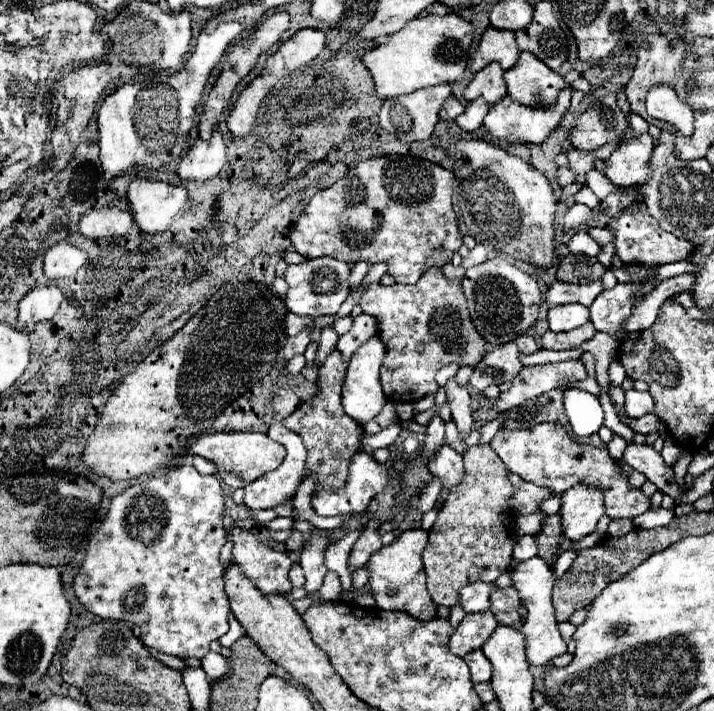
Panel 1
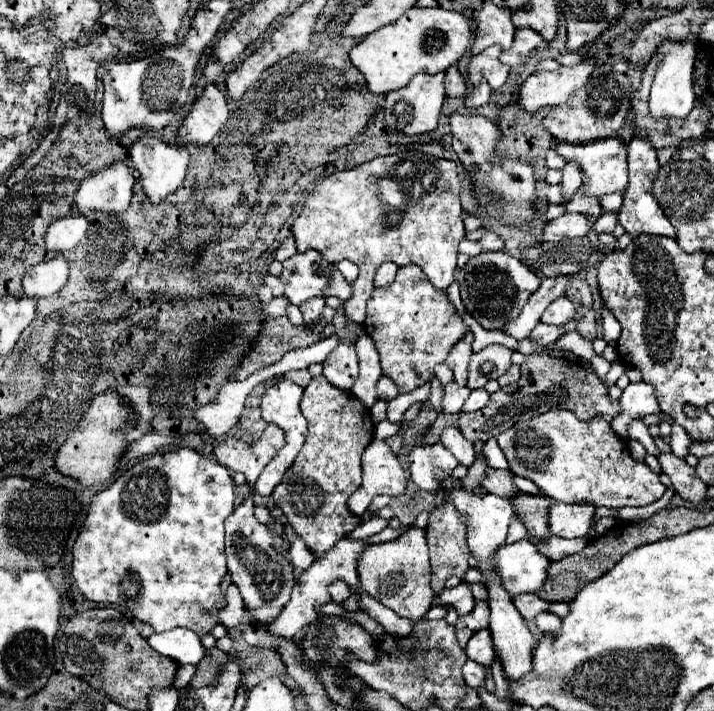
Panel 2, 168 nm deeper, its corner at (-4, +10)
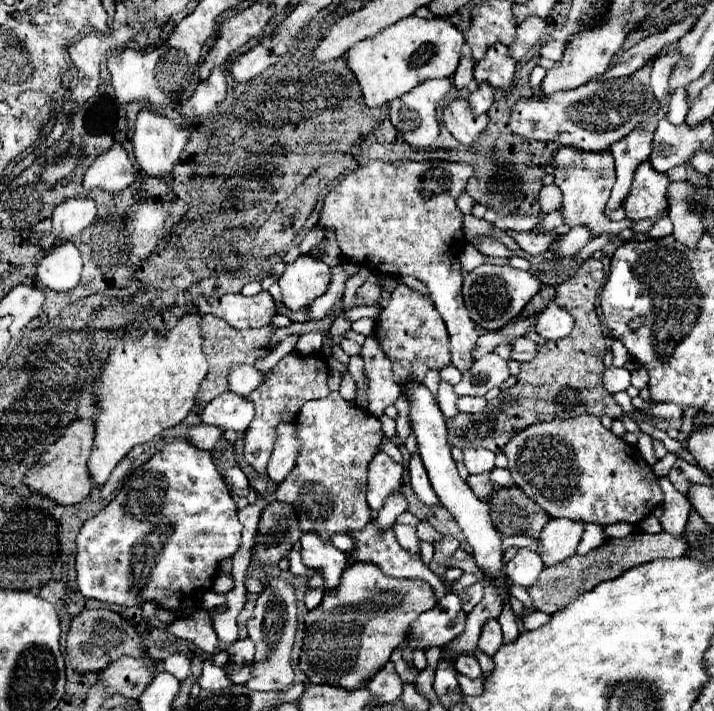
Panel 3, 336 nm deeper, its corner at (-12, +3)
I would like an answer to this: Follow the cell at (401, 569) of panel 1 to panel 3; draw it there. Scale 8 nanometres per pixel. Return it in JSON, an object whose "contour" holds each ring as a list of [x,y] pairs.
{"contour":[[[356,562],[344,570],[336,594],[326,594],[316,610],[306,614],[306,634],[300,668],[312,684],[362,688],[390,660],[396,646],[408,638],[412,622],[436,604],[428,582],[386,576],[372,562]]]}

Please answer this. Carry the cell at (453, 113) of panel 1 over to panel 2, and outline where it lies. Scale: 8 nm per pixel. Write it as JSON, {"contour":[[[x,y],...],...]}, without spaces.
{"contour":[[[452,65],[452,67],[446,71],[446,81],[444,81],[444,85],[446,85],[446,95],[448,95],[448,97],[464,97],[464,93],[466,93],[466,81],[464,81],[464,77],[460,75],[460,71],[458,71],[456,65]]]}

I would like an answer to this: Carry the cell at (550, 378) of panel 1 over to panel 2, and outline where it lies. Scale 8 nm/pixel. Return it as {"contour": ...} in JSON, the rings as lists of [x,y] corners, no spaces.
{"contour":[[[474,389],[474,391],[470,391],[470,397],[464,403],[464,411],[478,411],[488,403],[488,399],[490,399],[490,395],[486,389]]]}

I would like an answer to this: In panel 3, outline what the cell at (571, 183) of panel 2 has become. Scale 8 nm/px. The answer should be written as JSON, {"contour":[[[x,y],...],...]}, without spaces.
{"contour":[[[558,208],[556,212],[546,214],[546,218],[542,220],[542,226],[544,226],[546,230],[556,230],[556,228],[560,228],[562,224],[564,224],[564,212],[562,212],[562,208]]]}

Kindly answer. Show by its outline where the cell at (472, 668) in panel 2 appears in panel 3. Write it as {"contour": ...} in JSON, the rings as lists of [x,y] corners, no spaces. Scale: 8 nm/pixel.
{"contour":[[[460,656],[460,658],[456,660],[454,668],[456,668],[456,672],[460,672],[460,674],[472,678],[472,680],[484,678],[484,672],[480,670],[480,664],[478,664],[478,660],[476,660],[474,656]]]}

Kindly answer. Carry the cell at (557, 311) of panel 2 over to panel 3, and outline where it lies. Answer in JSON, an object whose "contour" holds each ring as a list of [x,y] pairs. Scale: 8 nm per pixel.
{"contour":[[[550,302],[544,312],[540,314],[540,320],[536,324],[536,332],[546,340],[560,340],[568,336],[574,328],[574,318],[568,316],[568,312],[554,302]]]}

